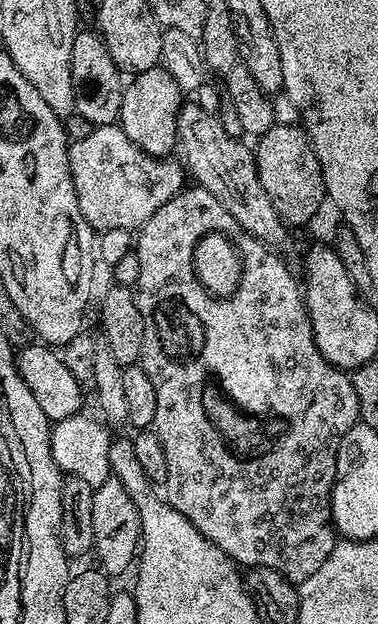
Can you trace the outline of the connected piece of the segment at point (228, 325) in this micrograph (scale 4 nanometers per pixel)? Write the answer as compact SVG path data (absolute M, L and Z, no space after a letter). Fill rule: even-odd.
M183 188L176 197L168 200L164 208L156 208L152 216L136 234L136 253L142 260L142 275L138 278L136 297L140 314L144 316L144 348L140 365L144 372L148 372L148 380L152 380L152 388L156 388L156 420L153 429L156 431L163 445L165 459L168 464L167 482L164 485L164 497L180 516L184 516L197 530L216 548L220 548L239 567L272 568L280 572L284 577L295 584L300 584L328 560L336 541L334 528L334 513L330 511L330 497L334 491L336 480L336 464L338 463L338 449L342 443L342 437L359 422L358 400L354 391L354 383L351 375L345 370L339 370L320 352L320 348L314 339L310 314L306 310L306 300L303 287L294 279L292 271L286 267L286 262L281 258L281 253L275 252L271 247L265 246L258 238L254 238L212 196L212 192L201 188ZM209 234L223 234L237 247L242 259L242 278L238 288L229 297L217 297L209 293L202 286L201 280L194 272L194 253L202 237Z

